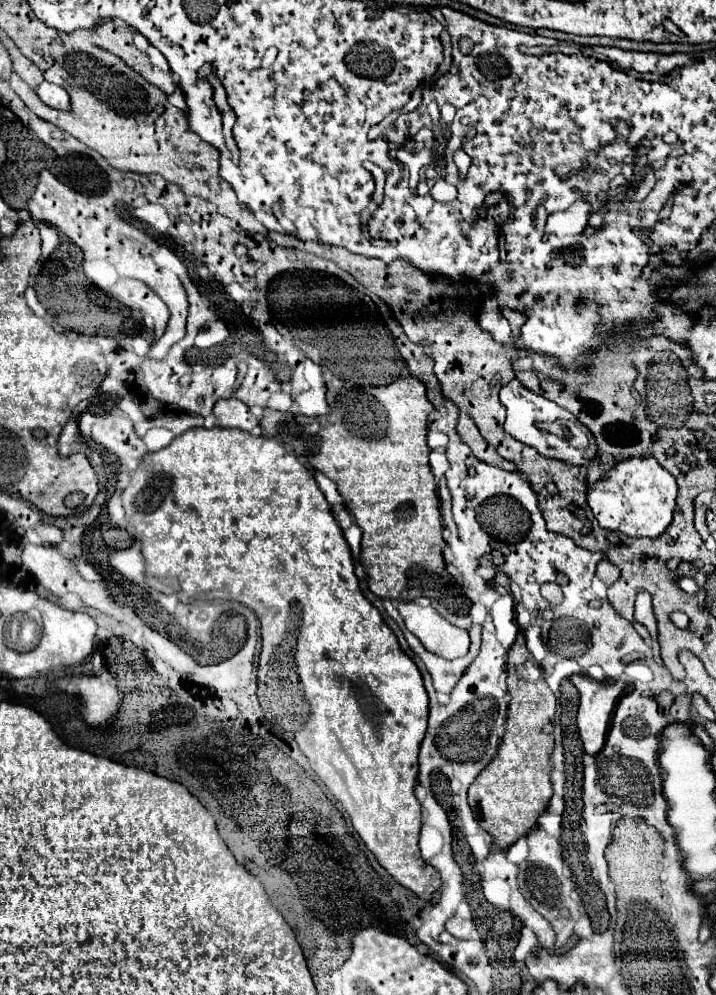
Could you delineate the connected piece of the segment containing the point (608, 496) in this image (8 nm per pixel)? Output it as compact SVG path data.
M653 457L623 459L597 483L587 487L587 505L603 529L621 531L629 537L659 537L673 519L677 483Z

